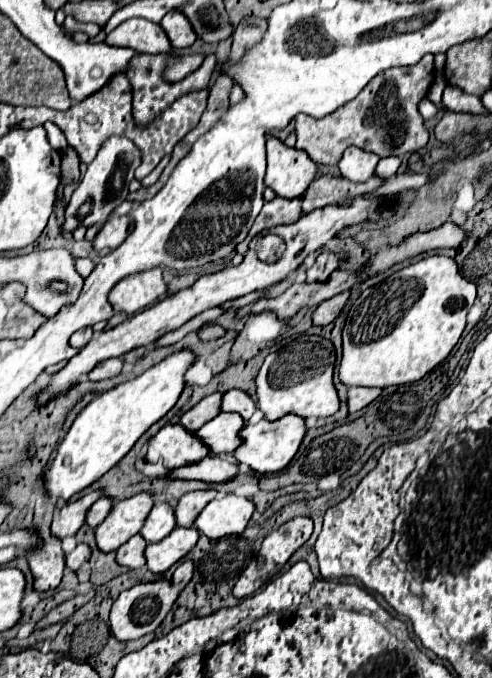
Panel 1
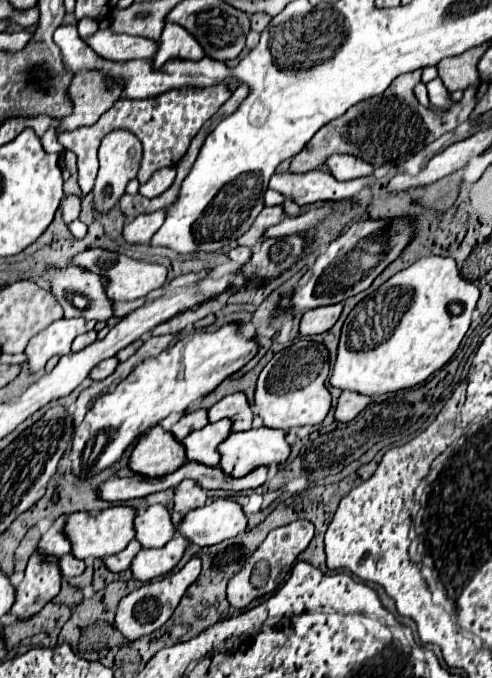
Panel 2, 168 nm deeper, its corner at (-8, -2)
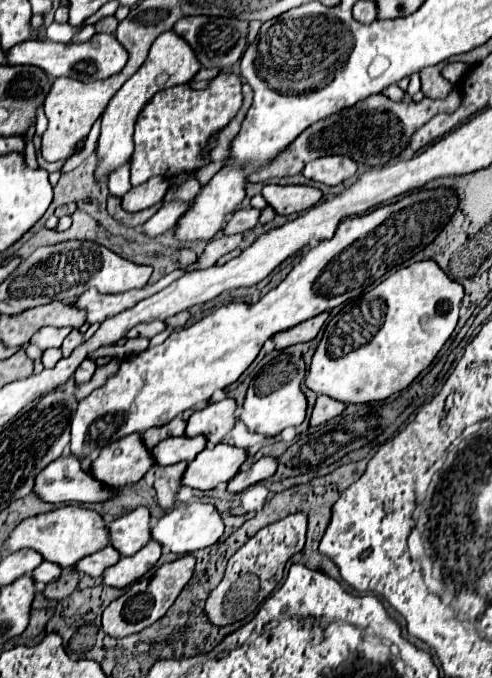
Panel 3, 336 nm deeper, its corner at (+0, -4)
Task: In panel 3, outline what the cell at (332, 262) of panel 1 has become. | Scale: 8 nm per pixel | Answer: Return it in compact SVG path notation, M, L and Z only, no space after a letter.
M438 188L438 190L430 190L430 192L420 190L416 194L400 198L394 204L380 206L372 212L362 214L362 216L342 220L336 234L330 240L322 240L318 246L314 246L292 268L292 272L276 288L272 288L266 296L262 296L256 304L222 306L220 310L194 322L192 326L184 326L180 330L174 330L166 338L166 342L162 342L160 346L154 346L154 348L148 348L140 354L124 358L116 376L110 376L104 386L96 388L90 396L86 396L84 400L78 402L78 410L72 418L70 452L78 458L86 458L90 452L94 452L100 446L116 442L132 432L146 432L152 426L168 424L180 412L204 406L216 390L224 390L228 384L232 384L240 378L240 374L258 356L266 338L274 336L280 330L288 330L288 328L292 328L292 326L296 326L296 324L324 312L324 310L332 310L332 308L340 306L342 302L348 302L352 298L360 298L386 272L390 272L396 266L402 266L408 258L412 258L416 252L420 252L424 246L428 246L436 238L436 234L440 232L440 226L444 228L444 224L450 220L454 210L456 210L454 192L450 192L448 188Z

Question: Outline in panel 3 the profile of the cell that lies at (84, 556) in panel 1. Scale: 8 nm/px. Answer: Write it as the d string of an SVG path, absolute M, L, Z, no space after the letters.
M42 562L34 572L32 572L32 578L36 582L44 582L44 584L50 584L54 580L60 578L60 572L62 568L58 564L52 564L52 562Z

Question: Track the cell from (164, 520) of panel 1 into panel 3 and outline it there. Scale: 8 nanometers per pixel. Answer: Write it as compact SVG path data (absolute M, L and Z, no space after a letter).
M140 506L126 516L110 522L108 528L112 534L112 546L122 556L132 556L150 540L150 510L146 506Z

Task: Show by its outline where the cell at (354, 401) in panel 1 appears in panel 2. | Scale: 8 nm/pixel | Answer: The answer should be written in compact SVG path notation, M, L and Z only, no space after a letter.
M342 392L340 398L338 398L338 404L336 404L336 410L334 410L334 418L338 422L350 422L368 404L370 404L368 396L360 396L360 394L352 394L352 392Z

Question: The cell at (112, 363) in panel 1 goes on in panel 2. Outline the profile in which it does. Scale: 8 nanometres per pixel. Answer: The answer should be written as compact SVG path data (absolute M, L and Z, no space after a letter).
M108 358L108 360L104 360L104 362L98 362L98 364L92 368L90 378L92 378L92 380L104 380L106 376L110 376L110 374L114 372L116 366L118 366L118 360L116 360L116 358Z

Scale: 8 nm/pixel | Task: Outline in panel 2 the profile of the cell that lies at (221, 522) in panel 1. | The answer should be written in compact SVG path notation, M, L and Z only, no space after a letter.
M220 498L190 510L176 526L176 532L196 546L214 546L226 538L238 536L246 526L248 520L242 508L234 500Z

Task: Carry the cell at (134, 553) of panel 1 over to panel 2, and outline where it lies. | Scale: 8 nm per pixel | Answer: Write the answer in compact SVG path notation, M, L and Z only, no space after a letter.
M132 540L124 550L120 550L118 554L112 554L112 556L106 556L102 558L104 566L110 570L110 572L122 572L122 570L128 570L132 558L140 552L140 544L136 540Z

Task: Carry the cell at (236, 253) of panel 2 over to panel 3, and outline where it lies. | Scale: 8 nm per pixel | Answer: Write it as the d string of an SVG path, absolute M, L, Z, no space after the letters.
M177 269L166 274L153 285L147 285L140 290L128 290L128 292L122 292L122 294L106 294L104 296L104 294L98 294L96 288L90 288L76 298L74 308L84 308L86 310L86 322L88 324L102 324L102 320L106 320L108 316L116 316L118 312L122 312L126 308L132 308L142 298L148 298L148 296L159 292L187 273L188 271Z

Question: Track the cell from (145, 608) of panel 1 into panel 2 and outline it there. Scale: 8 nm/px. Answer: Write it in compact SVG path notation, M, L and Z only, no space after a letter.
M192 558L182 570L166 574L164 578L146 582L144 586L140 586L138 590L132 590L128 596L124 596L118 604L116 610L116 620L114 626L128 638L128 640L136 640L140 636L152 634L154 630L158 630L162 624L166 624L166 620L172 616L174 608L178 606L180 598L184 596L186 588L198 578L200 574L200 558Z

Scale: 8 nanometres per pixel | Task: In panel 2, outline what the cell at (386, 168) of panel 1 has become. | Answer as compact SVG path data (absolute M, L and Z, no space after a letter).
M312 170L304 174L274 174L270 178L270 188L280 192L286 198L292 198L298 206L308 206L316 202L328 202L328 200L340 200L340 198L350 198L358 194L366 184L372 184L376 178L368 176L366 180L348 180L348 182L338 182L332 178L328 172Z

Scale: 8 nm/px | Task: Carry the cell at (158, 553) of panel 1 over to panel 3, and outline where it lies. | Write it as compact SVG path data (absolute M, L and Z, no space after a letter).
M150 540L134 556L122 556L114 566L106 568L104 584L114 588L126 588L136 580L140 580L146 572L150 572L160 560L160 556L162 556L160 544L156 544L156 540Z

